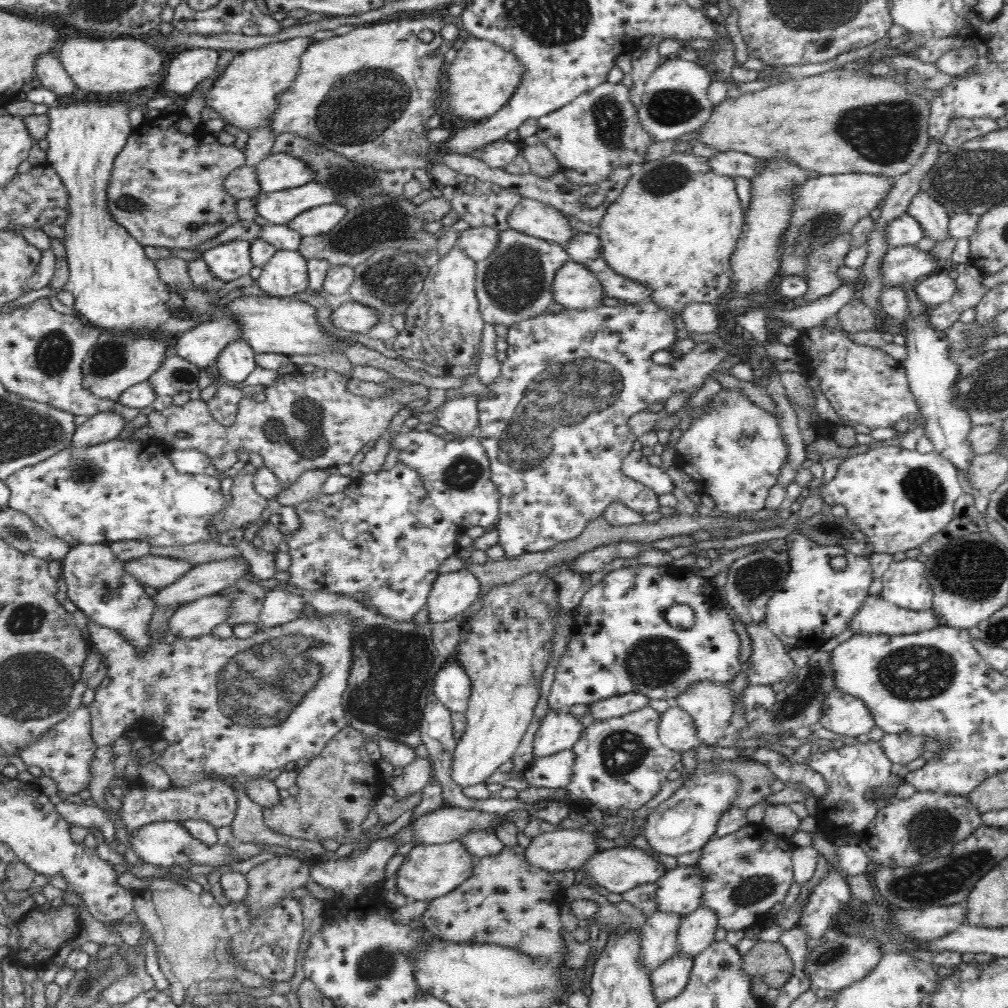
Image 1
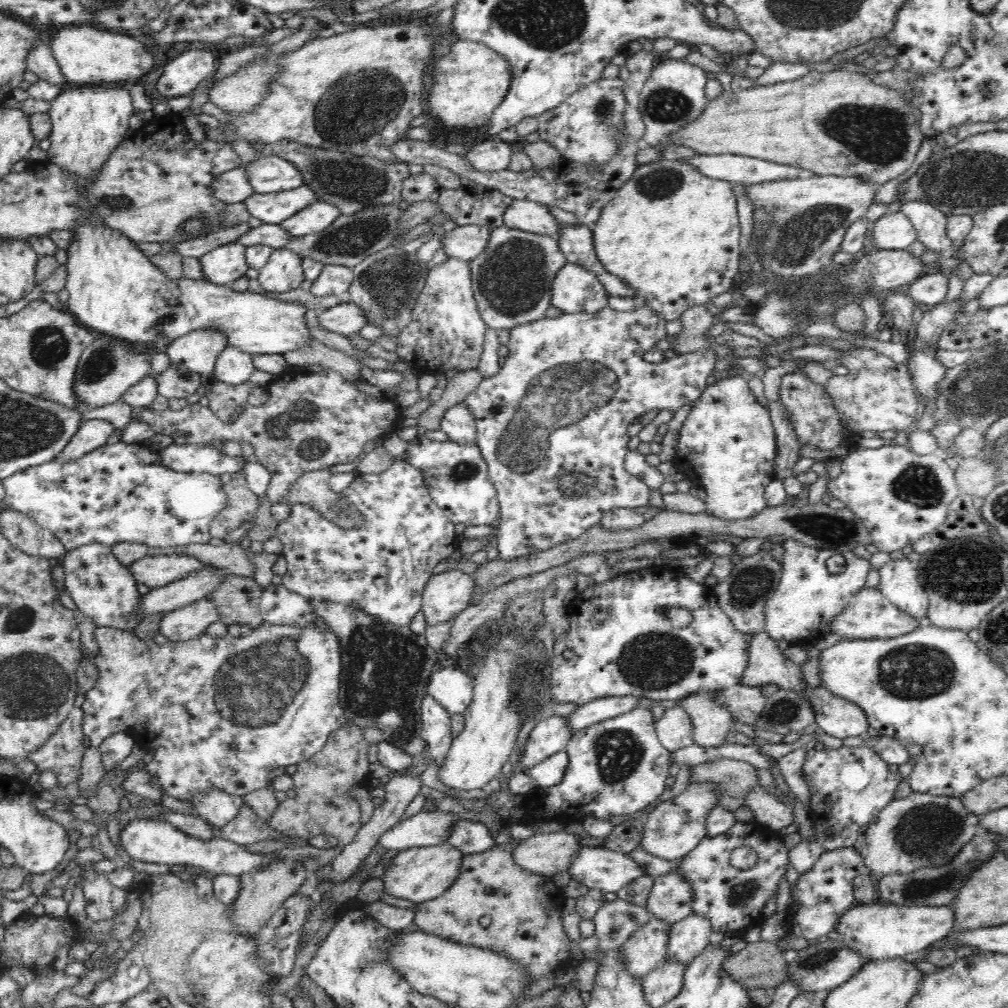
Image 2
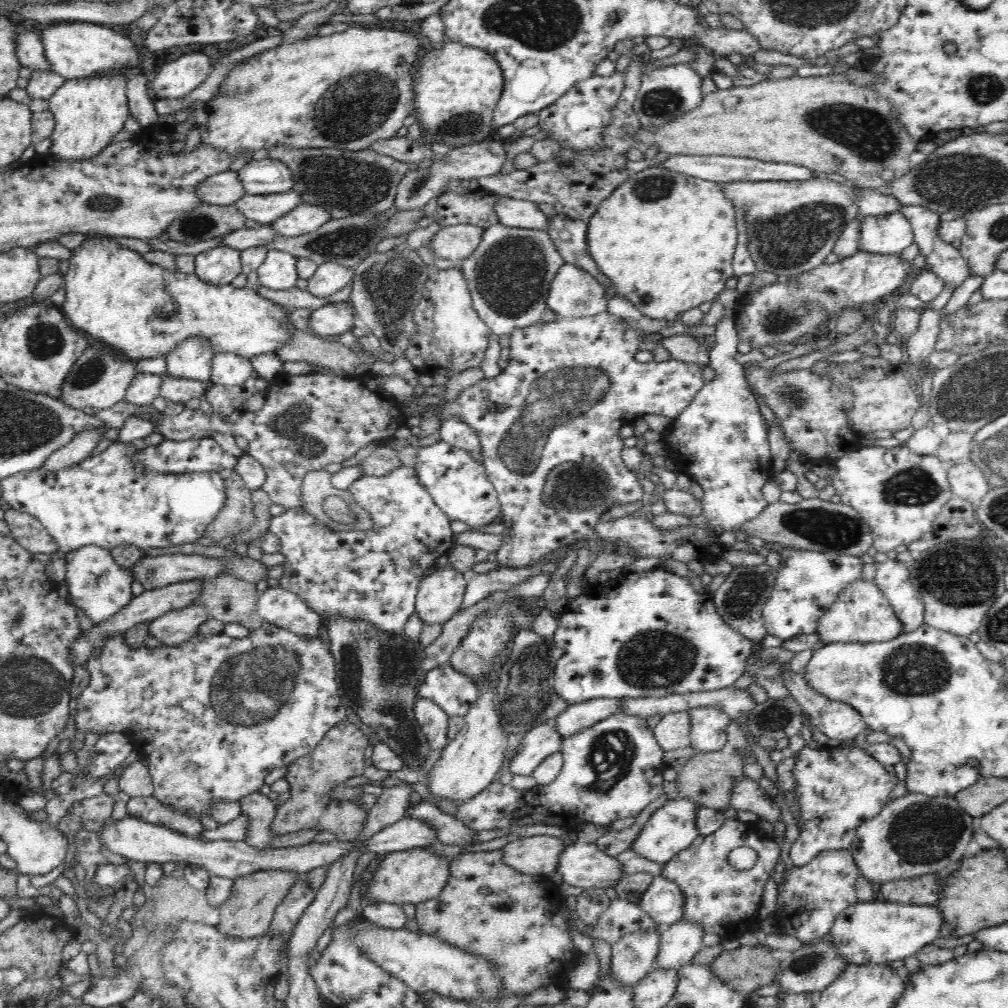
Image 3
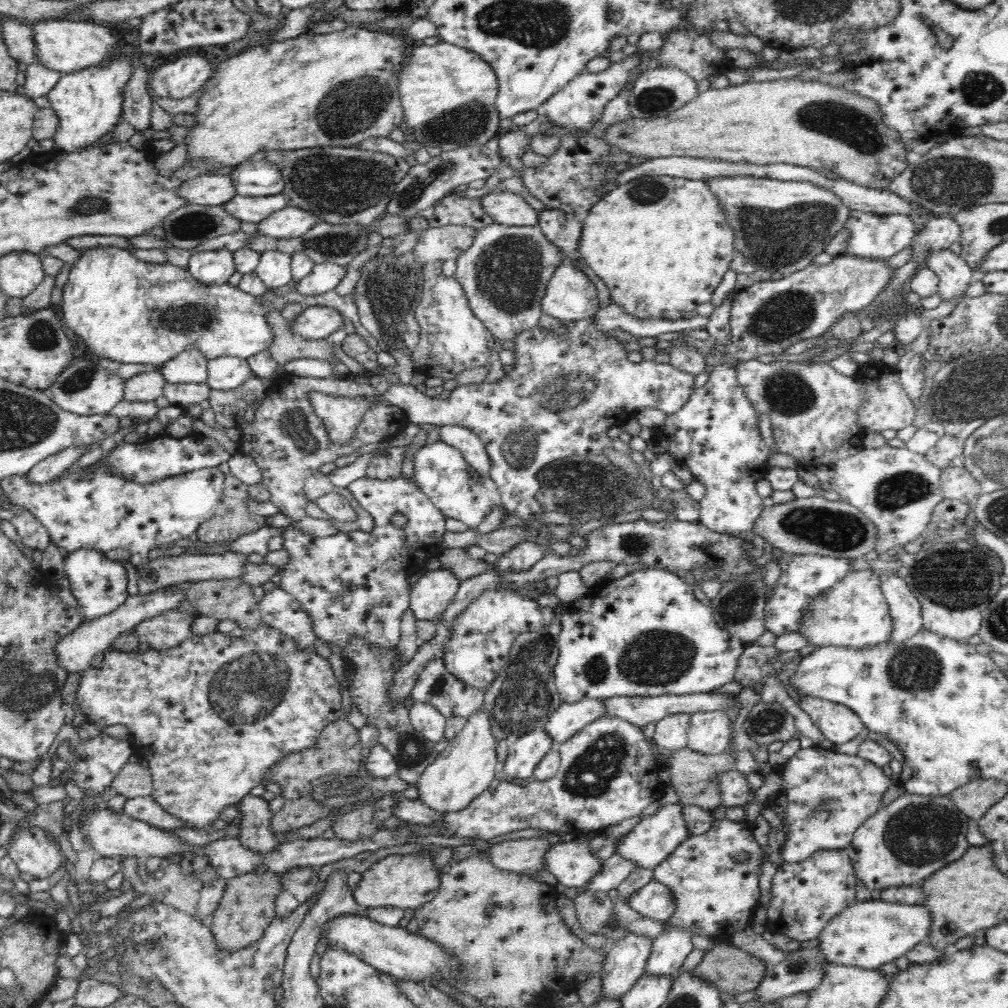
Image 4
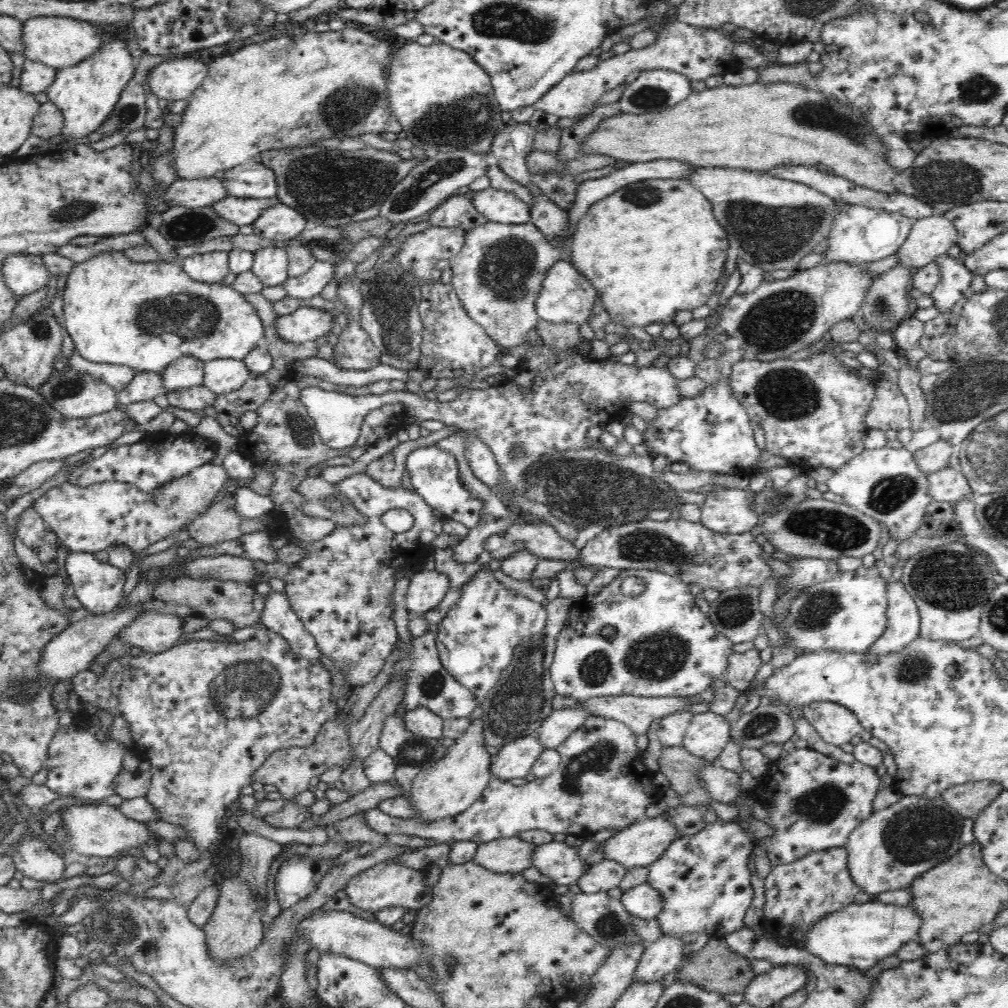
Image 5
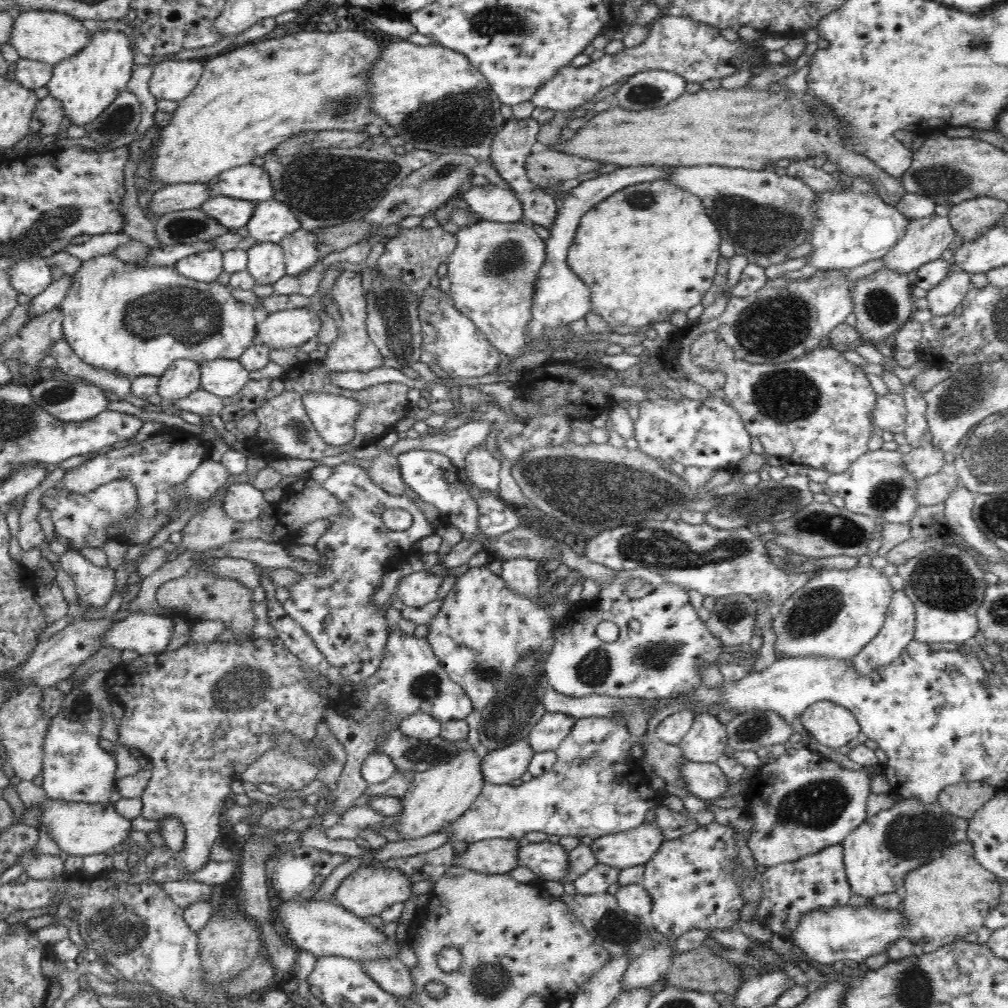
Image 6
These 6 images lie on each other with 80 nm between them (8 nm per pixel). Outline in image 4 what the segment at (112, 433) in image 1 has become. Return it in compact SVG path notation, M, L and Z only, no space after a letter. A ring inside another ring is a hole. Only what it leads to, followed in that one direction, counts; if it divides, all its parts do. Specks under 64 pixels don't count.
M72 446L72 448L66 448L54 456L50 456L41 460L33 466L26 474L26 480L33 482L33 484L42 484L57 478L64 470L70 468L74 462L76 462L90 446Z

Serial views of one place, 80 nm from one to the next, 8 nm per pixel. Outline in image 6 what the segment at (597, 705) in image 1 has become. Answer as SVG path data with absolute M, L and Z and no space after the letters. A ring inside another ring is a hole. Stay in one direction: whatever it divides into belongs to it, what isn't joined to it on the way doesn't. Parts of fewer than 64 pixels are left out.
M546 712L532 727L526 739L534 752L555 751L565 736L571 731L576 722L573 716L566 716L559 712Z

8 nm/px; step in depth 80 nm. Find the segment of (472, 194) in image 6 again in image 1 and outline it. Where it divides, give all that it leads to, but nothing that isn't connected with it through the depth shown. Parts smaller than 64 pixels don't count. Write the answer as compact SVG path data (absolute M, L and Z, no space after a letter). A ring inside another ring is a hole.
M534 198L520 199L508 213L507 221L511 229L562 246L576 232L564 217L564 213Z

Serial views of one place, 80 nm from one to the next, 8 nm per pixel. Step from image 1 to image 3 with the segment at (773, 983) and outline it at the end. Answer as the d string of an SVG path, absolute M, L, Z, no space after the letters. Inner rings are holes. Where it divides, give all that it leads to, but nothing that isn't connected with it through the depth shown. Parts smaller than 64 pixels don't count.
M763 943L761 946L740 946L735 950L723 950L709 968L730 989L746 996L774 982L780 972L780 961L776 951Z

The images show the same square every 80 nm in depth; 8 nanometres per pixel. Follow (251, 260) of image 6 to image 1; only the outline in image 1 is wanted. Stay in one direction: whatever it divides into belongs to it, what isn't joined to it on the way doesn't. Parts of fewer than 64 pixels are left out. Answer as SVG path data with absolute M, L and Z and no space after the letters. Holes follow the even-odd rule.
M277 250L262 267L257 285L270 297L289 297L308 288L307 259L297 250Z

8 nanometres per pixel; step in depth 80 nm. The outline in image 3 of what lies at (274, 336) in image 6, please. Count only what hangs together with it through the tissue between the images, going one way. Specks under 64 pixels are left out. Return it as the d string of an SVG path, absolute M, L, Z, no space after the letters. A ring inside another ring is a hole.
M349 300L327 304L311 312L309 330L312 335L317 337L340 335L352 330L354 323L360 323L356 310L349 305Z

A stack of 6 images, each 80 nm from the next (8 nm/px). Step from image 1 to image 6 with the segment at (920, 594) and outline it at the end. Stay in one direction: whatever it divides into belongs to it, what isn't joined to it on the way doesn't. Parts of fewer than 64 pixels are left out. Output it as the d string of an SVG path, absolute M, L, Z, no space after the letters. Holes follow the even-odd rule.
M904 590L897 591L894 594L890 606L888 606L888 612L886 614L886 620L880 632L870 641L863 650L860 650L859 654L856 654L852 660L852 667L858 674L868 676L870 672L878 670L887 666L888 664L894 663L896 658L899 658L911 644L914 638L915 624L916 624L916 609L914 603L905 594Z

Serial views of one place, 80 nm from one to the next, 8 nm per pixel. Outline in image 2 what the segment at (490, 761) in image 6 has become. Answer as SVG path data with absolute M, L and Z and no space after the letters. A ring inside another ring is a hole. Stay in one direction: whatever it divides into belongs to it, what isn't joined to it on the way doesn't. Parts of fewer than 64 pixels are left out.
M551 715L541 720L527 738L517 770L526 773L532 766L565 749L573 732L564 717Z

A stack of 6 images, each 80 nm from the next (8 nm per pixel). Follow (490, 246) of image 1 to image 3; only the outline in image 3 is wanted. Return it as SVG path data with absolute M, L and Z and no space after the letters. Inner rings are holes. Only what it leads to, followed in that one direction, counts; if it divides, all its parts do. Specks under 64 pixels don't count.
M455 224L442 227L430 241L430 248L425 253L433 258L447 258L454 262L468 258L482 240L484 228L472 224Z

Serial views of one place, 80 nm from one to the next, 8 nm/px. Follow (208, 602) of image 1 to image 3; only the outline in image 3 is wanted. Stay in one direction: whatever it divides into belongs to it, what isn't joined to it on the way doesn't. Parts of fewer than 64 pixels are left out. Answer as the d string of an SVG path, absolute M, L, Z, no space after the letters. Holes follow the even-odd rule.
M190 604L149 621L147 634L162 645L177 646L194 639L198 626L210 617L207 608Z

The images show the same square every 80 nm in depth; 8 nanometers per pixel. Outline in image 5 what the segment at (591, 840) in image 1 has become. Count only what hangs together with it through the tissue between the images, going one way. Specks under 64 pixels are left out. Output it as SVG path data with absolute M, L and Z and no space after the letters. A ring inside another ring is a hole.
M512 836L477 846L472 862L498 873L520 873L532 866L531 858L538 845Z

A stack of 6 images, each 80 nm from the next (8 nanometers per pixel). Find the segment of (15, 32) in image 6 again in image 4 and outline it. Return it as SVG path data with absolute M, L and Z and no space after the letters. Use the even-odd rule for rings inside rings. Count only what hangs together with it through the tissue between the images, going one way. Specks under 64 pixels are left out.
M72 18L47 19L30 23L34 31L36 57L49 70L62 74L80 72L84 68L100 66L116 56L120 50L119 40L112 35L111 30L102 25L96 25L90 20L74 20Z

